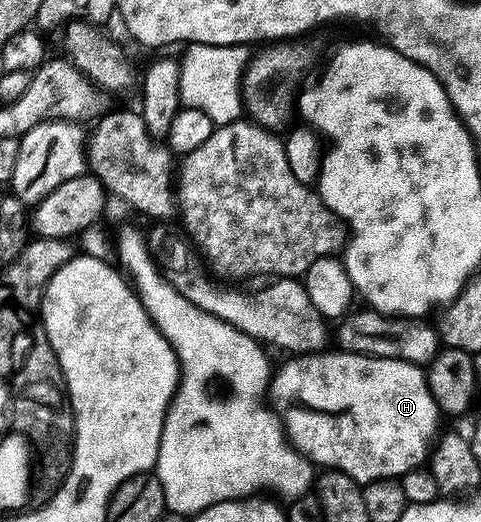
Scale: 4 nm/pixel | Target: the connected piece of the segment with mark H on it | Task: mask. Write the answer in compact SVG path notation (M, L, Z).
M335 351L293 355L285 359L288 361L277 372L275 369L271 373L266 396L272 399L271 407L277 413L284 412L282 429L288 444L308 457L313 465L344 472L361 486L371 480L399 478L421 467L429 455L438 417L425 369L405 360L387 360L385 356Z

